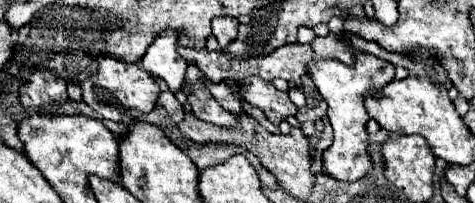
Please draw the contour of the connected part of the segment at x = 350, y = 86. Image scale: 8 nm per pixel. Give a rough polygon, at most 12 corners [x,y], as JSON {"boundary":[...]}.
{"boundary":[[386,60],[310,62],[334,142],[326,172],[354,182],[372,168],[364,98],[394,80]]}

